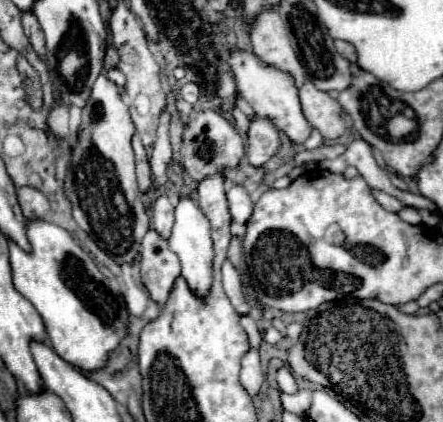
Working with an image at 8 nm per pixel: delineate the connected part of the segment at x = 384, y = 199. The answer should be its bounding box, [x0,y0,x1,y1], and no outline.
[374,191,404,213]

